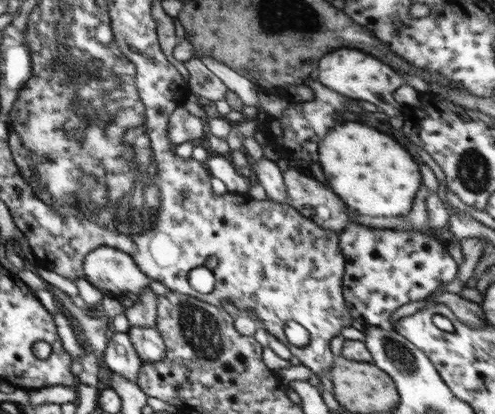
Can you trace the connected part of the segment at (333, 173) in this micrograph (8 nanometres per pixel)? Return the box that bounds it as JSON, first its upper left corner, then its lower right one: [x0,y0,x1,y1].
[319,122,422,216]

